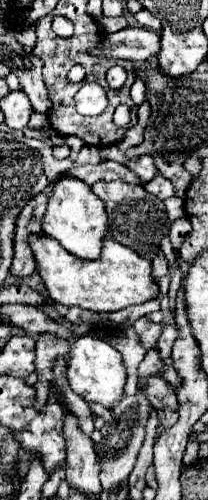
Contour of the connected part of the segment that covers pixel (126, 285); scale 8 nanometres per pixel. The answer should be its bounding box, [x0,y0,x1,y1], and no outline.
[30,235,158,313]

